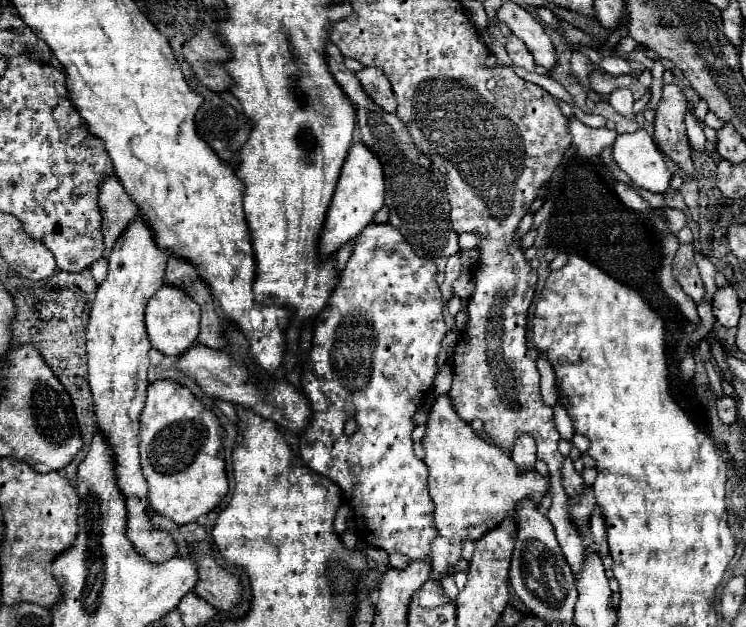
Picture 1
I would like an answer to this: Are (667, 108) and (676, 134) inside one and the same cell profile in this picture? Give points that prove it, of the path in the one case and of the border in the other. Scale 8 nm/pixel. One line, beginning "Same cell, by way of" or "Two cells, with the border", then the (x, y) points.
Same cell, by way of (674, 122)

